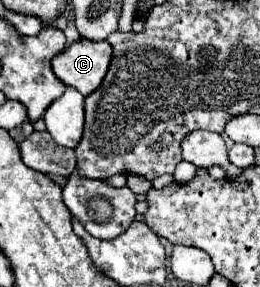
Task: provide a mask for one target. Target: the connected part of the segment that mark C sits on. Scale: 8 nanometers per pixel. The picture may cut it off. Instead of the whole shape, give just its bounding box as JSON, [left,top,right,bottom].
[51,38,111,96]

